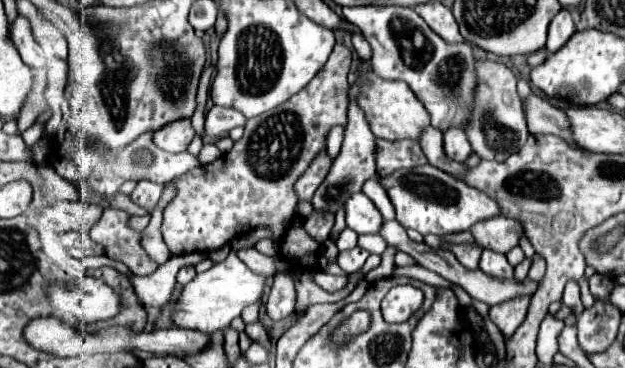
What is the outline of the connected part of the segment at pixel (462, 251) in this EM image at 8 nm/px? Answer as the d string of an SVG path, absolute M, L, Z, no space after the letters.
M441 243L439 249L455 253L459 263L467 269L477 269L477 265L479 265L481 249L477 245L471 245L471 243Z

